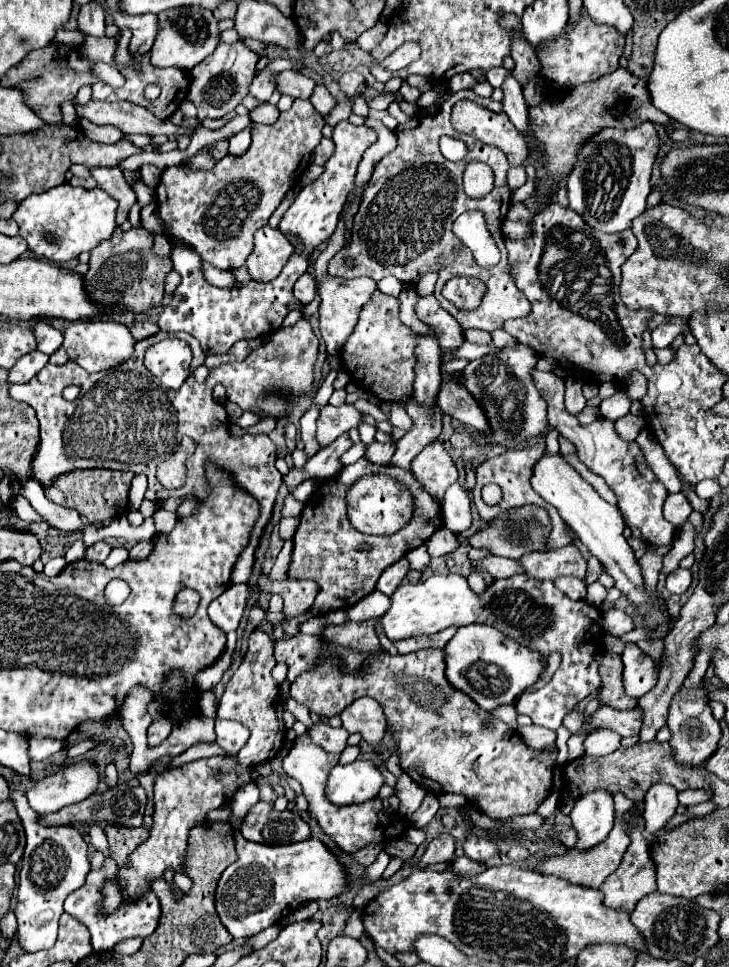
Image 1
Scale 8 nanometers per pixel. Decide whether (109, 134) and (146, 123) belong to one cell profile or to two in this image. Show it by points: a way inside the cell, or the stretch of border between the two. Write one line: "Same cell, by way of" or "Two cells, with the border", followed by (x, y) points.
Two cells, with the border (82, 119), (86, 118), (99, 126), (114, 126), (119, 128), (126, 136)

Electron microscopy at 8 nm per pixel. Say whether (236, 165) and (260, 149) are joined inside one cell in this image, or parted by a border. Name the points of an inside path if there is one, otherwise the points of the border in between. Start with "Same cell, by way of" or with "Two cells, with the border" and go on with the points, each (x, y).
Same cell, by way of (248, 156)

